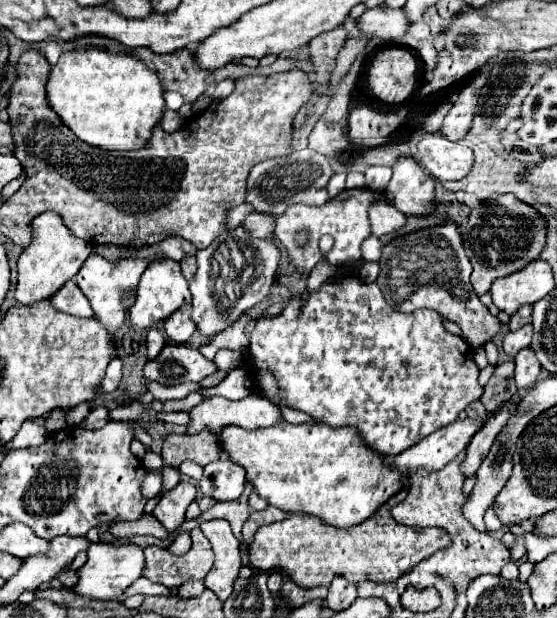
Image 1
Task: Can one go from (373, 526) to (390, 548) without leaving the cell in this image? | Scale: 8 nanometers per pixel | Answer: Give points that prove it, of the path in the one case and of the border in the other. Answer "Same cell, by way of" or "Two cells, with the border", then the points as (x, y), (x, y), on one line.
Same cell, by way of (381, 537)

